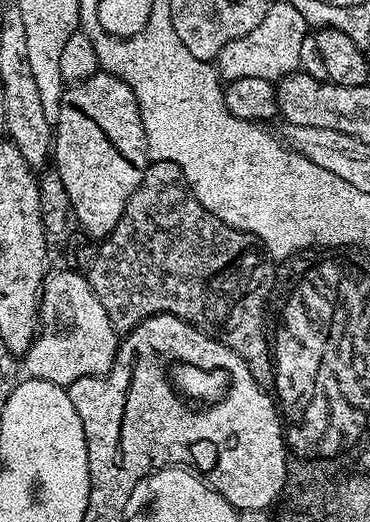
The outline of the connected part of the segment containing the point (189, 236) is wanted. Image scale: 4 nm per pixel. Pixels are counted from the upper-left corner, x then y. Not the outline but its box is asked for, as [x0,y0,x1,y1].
[86,160,275,389]

